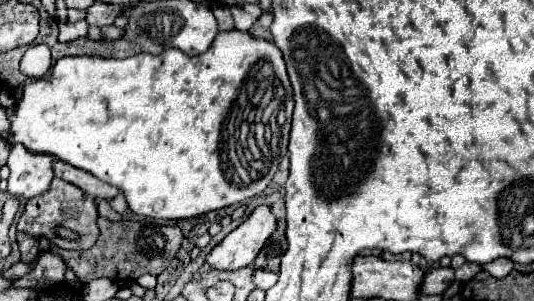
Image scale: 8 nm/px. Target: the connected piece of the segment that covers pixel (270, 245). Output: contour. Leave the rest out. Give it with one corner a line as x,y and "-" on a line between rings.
279,219
275,233
269,237
269,241
265,243
265,247
263,247
261,253
257,255
255,267
257,267
257,269
267,269
267,271
277,273
277,271
279,271
279,261
281,261
281,257
283,257
285,251
287,251
285,219

